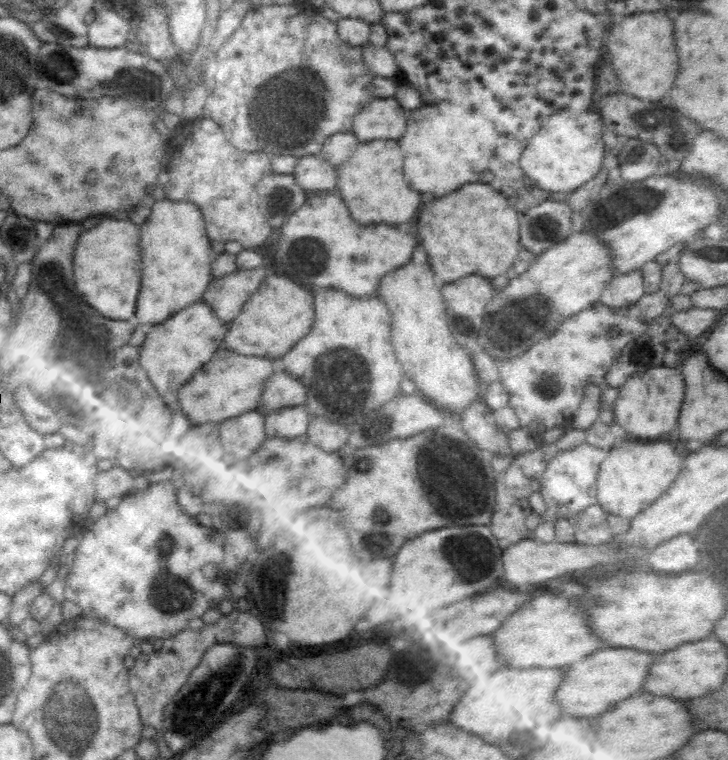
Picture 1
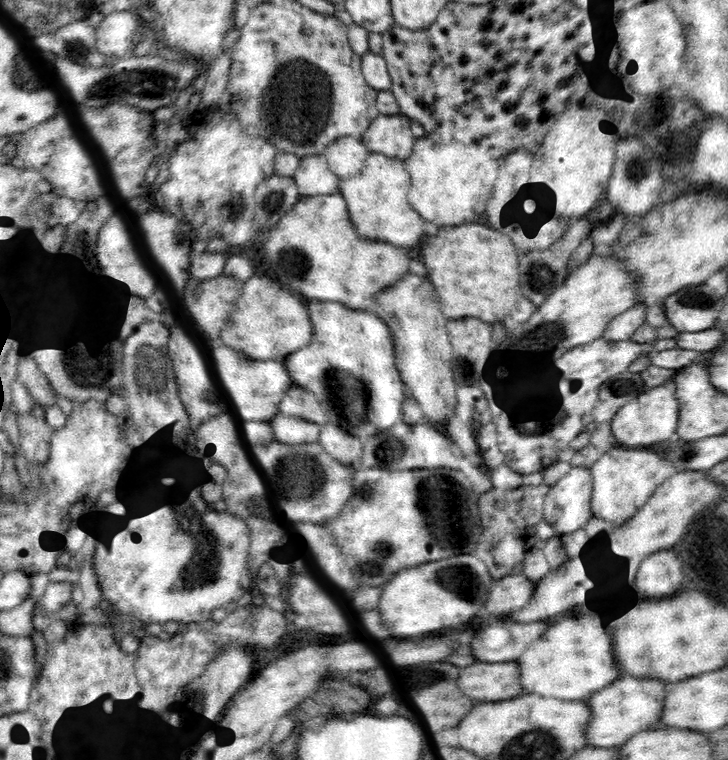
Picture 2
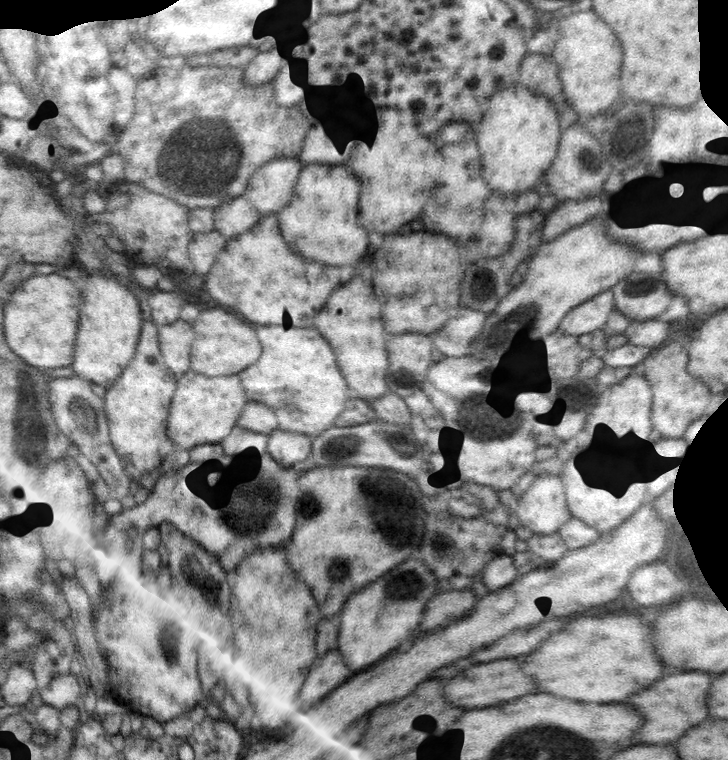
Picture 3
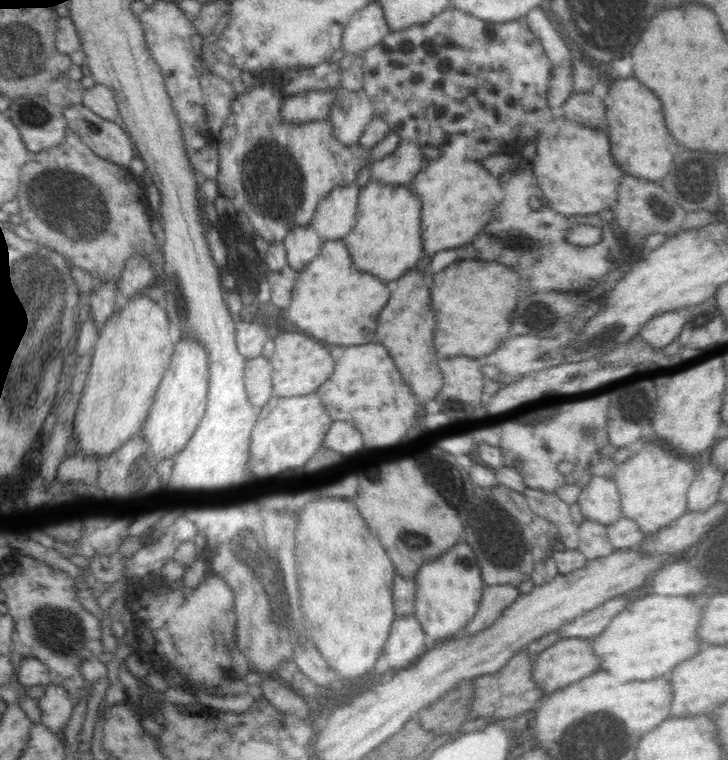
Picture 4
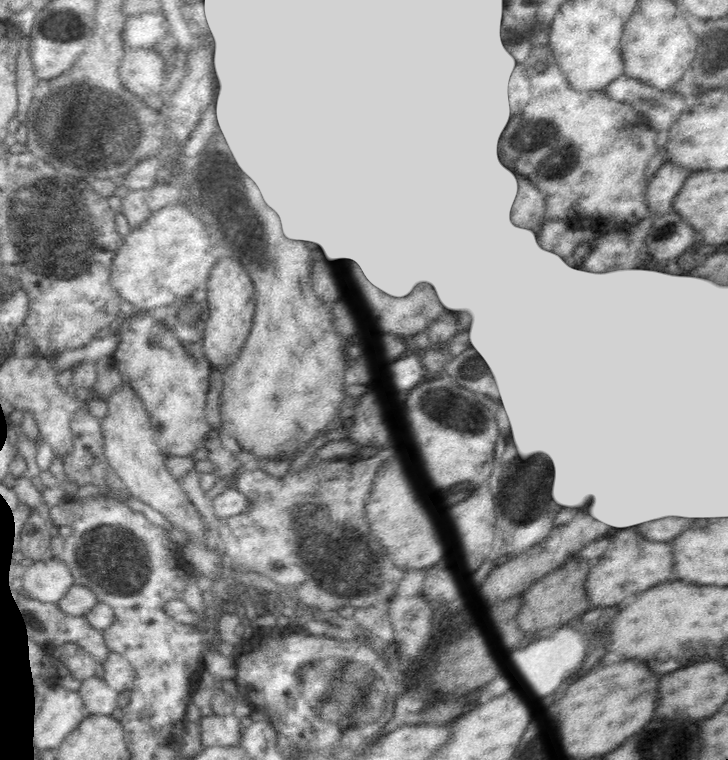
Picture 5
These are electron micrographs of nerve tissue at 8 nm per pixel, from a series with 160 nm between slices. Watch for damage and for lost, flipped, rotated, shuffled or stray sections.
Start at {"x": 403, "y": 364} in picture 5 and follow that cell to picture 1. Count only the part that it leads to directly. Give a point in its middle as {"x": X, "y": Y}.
{"x": 332, "y": 437}

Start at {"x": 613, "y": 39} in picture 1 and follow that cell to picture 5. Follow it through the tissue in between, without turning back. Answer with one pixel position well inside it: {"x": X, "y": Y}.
{"x": 658, "y": 49}

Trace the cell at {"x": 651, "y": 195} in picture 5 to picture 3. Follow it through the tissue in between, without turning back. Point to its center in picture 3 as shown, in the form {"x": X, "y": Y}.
{"x": 592, "y": 315}

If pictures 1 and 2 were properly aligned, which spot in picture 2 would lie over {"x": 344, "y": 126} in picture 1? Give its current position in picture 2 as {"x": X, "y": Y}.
{"x": 352, "y": 139}

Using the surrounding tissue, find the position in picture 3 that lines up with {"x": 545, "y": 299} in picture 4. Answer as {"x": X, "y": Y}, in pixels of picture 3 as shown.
{"x": 480, "y": 278}

